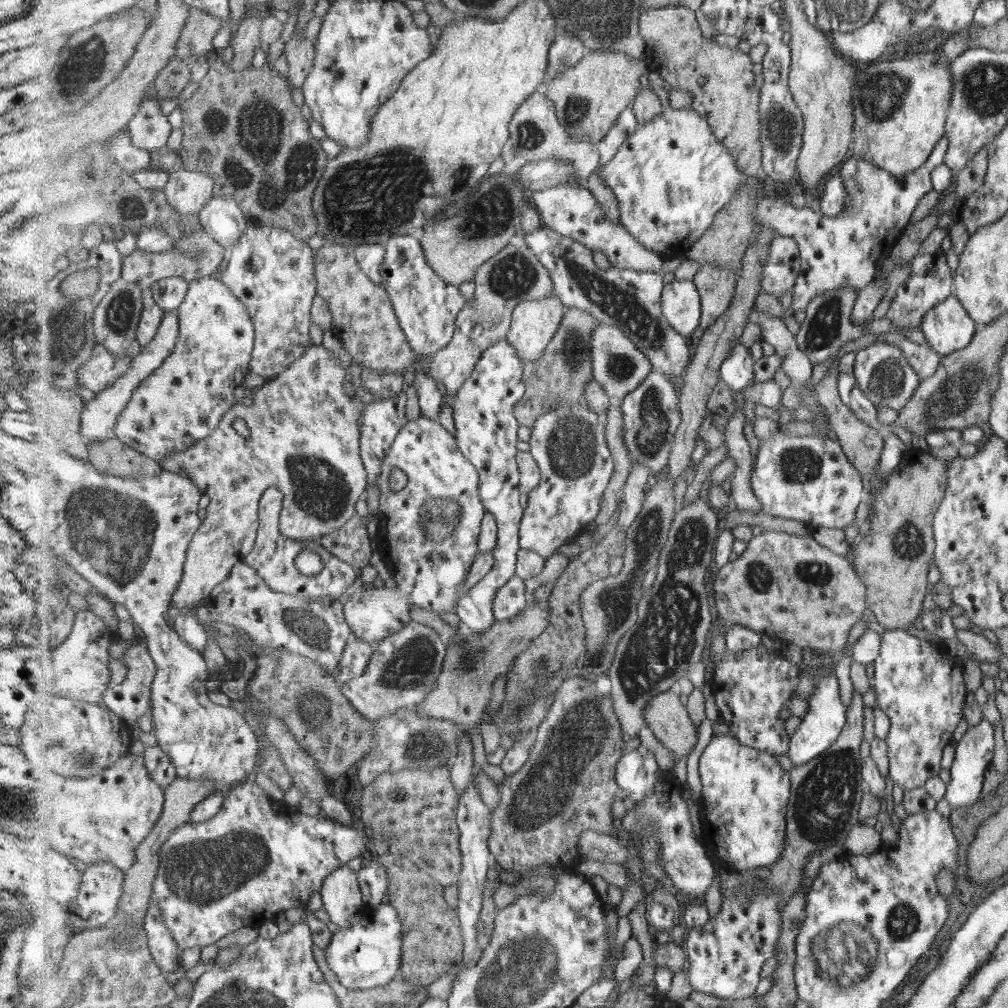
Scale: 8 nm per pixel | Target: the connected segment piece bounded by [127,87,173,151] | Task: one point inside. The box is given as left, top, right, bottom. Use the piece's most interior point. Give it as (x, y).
(150, 129)

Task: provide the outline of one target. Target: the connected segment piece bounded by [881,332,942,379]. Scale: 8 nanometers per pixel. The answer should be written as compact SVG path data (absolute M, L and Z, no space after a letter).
M890 332L885 335L881 341L901 347L907 361L909 361L910 366L917 371L917 375L920 379L934 373L935 368L938 367L938 362L942 358L926 343L916 344L910 342L903 334L899 335L898 333Z

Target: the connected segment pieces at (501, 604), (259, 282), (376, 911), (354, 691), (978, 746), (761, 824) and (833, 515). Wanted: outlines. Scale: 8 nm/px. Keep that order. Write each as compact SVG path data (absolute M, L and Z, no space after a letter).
M517 574L500 588L493 607L496 620L507 620L517 616L528 605L525 592L525 579Z
M252 218L247 220L247 231L239 239L239 243L231 248L231 257L227 269L221 273L220 278L245 304L256 328L256 341L254 344L254 357L250 362L251 370L266 378L274 377L290 368L298 358L310 349L314 342L310 335L312 322L312 307L318 294L318 279L315 276L315 261L305 260L303 256L309 254L309 246L279 228L275 238L275 226L268 225L265 219Z
M389 901L372 907L371 915L362 918L360 923L350 928L341 927L332 934L331 943L325 951L325 959L330 970L337 976L341 985L347 989L377 988L389 984L397 974L402 972L402 955L405 953L405 924L398 909Z
M411 621L399 634L396 632L385 641L375 645L371 663L362 677L341 684L343 695L351 700L351 705L355 706L365 719L373 719L375 722L399 709L417 708L417 705L421 705L423 700L426 700L429 694L437 689L446 657L447 646L443 644L439 632L431 626Z
M982 719L971 728L967 728L965 734L954 747L954 756L950 766L949 783L946 785L944 798L952 807L969 806L977 801L980 796L983 774L985 767L993 756L994 738L991 724Z
M712 735L699 758L701 812L707 836L715 844L719 859L739 871L773 866L786 850L787 811L790 804L791 774L783 770L775 755L741 744L734 736Z
M778 429L770 439L760 442L752 474L752 487L764 508L763 513L798 520L816 529L843 529L857 524L858 508L866 499L867 493L867 483L854 463L847 458L836 437L785 435Z

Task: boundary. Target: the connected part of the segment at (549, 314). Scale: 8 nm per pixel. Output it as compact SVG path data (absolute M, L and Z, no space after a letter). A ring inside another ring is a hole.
M556 295L545 300L521 302L514 311L508 339L523 361L538 361L544 356L566 312Z

